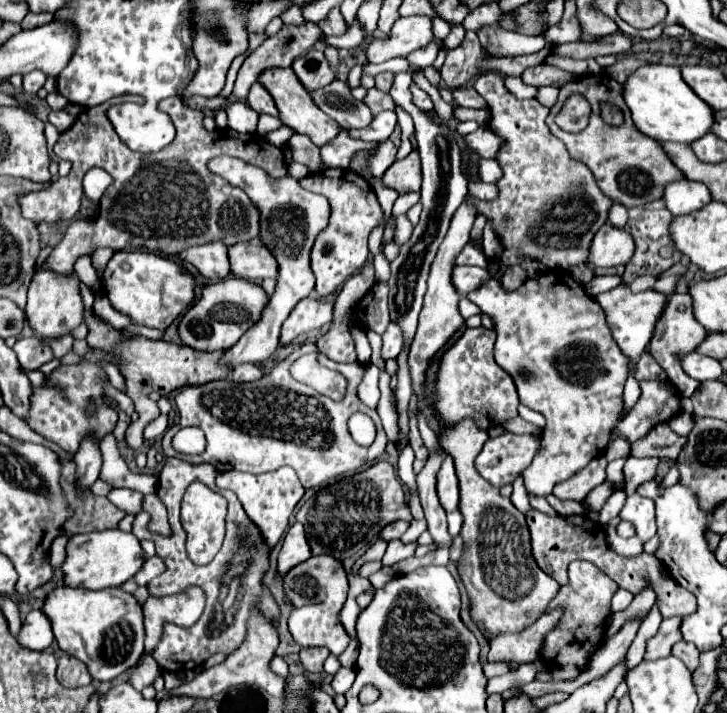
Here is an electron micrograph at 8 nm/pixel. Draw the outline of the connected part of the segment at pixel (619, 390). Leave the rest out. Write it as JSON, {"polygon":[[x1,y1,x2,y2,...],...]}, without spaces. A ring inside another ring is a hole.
{"polygon":[[543,274,539,278,525,280,513,292,505,292,499,280,489,280,475,292,469,292,467,298,475,302,483,314,489,314,495,320,495,360,513,376,521,404,543,412,547,418,541,450,533,458,531,466,523,472,523,486,527,494,549,496,557,482,575,476,581,468,585,468,585,464,605,450,609,432,619,422,619,414,623,410,623,384,629,376,627,358,621,354,611,336,603,308,569,276,561,278,561,274],[587,362,589,370,585,372,583,368]]}

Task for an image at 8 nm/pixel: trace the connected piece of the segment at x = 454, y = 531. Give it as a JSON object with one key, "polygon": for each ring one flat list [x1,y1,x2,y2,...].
{"polygon":[[457,510,457,512,447,514,447,522,449,522,449,534,451,534,451,536,457,536,459,530,461,530,461,524,463,524,463,516,461,516,461,512]]}

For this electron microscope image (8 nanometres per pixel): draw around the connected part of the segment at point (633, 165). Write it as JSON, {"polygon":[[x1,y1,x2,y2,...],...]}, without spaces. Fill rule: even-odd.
{"polygon":[[581,76,577,78,575,82,569,82,561,88,559,92,559,100,557,104,551,108,549,116,547,116,547,126,549,130,553,132,553,136,557,136,559,140,565,142,571,158,583,162,587,168,591,168,599,188,609,196,613,198,613,202,619,202,627,208,633,208,633,206,645,206,649,202,655,202,663,196,663,190,665,190,665,184,673,182,673,180,681,180,685,178,683,172,665,156,663,148,659,146,659,142,655,142,653,138,637,132,637,128,633,128,633,120,631,120,631,112,621,96,621,84,607,78,607,76],[571,94,581,94,585,96,587,100,591,100,591,118,589,118,589,126,579,132,579,134,569,134,565,130,561,130,557,124,555,124,555,114,563,108,565,100,571,96],[601,100,607,100,607,102,613,102,617,104,623,114,625,114,625,122,623,126,607,126,601,116,599,116,599,102]]}

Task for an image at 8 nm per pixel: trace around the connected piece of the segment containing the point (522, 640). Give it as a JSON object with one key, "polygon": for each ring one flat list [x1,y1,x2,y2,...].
{"polygon":[[563,608,545,612,535,624,519,634,503,634,491,642,489,662,497,660,515,660,519,664,533,662,541,654,541,646,549,630,553,630,563,616]]}

